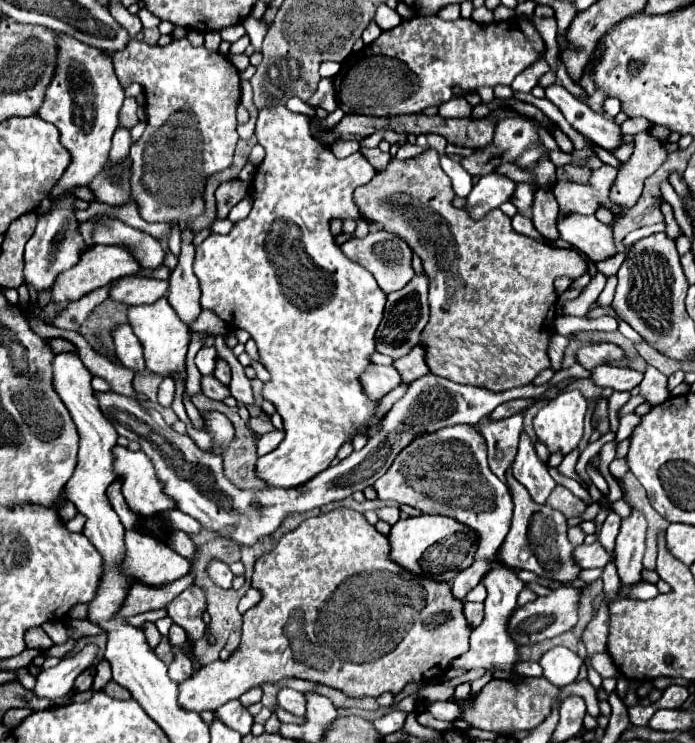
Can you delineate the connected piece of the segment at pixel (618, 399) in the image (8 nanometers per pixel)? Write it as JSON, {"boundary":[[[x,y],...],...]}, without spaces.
{"boundary":[[[629,391],[614,392],[608,397],[610,431],[616,433],[619,426],[618,410],[630,399]]]}

